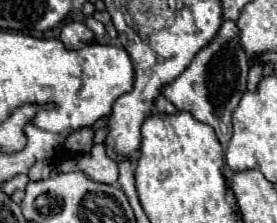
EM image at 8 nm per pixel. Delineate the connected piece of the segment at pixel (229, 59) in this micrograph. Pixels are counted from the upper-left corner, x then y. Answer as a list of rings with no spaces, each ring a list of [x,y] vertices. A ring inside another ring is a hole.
[[[227,20],[221,24],[215,38],[193,58],[193,62],[173,80],[169,86],[163,88],[163,96],[177,106],[181,112],[193,114],[199,122],[209,124],[219,142],[225,146],[233,134],[231,130],[231,112],[237,108],[241,96],[247,92],[247,58],[245,52],[239,48],[237,24]]]

